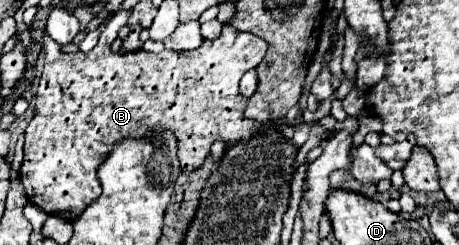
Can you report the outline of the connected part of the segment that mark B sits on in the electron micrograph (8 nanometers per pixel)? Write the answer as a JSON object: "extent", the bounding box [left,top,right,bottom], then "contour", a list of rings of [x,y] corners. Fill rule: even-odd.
{"extent":[19,25,269,221],"contour":[[[225,25],[219,39],[203,41],[201,47],[187,53],[167,51],[167,57],[111,57],[111,43],[111,27],[101,31],[97,47],[89,53],[61,53],[61,47],[53,43],[51,37],[43,37],[45,67],[39,79],[35,115],[25,131],[25,159],[19,177],[23,179],[25,193],[33,205],[67,221],[75,221],[81,211],[101,195],[97,169],[123,139],[155,139],[163,131],[171,131],[177,139],[181,171],[191,173],[203,165],[215,141],[233,147],[241,141],[249,141],[255,133],[265,133],[269,129],[269,123],[259,123],[243,115],[249,99],[239,93],[239,77],[249,69],[255,69],[267,53],[267,43],[261,37]]]}

